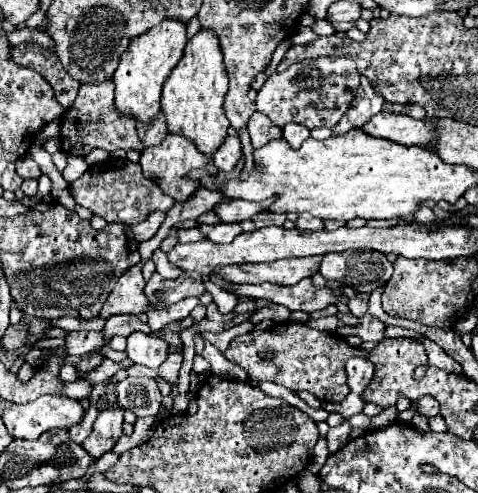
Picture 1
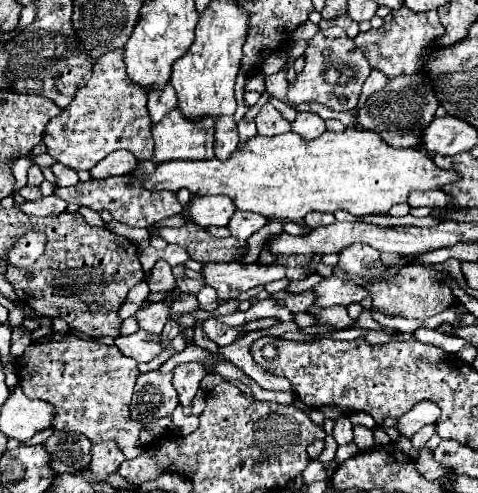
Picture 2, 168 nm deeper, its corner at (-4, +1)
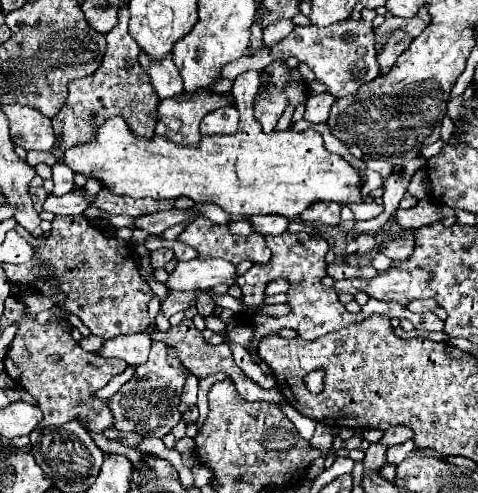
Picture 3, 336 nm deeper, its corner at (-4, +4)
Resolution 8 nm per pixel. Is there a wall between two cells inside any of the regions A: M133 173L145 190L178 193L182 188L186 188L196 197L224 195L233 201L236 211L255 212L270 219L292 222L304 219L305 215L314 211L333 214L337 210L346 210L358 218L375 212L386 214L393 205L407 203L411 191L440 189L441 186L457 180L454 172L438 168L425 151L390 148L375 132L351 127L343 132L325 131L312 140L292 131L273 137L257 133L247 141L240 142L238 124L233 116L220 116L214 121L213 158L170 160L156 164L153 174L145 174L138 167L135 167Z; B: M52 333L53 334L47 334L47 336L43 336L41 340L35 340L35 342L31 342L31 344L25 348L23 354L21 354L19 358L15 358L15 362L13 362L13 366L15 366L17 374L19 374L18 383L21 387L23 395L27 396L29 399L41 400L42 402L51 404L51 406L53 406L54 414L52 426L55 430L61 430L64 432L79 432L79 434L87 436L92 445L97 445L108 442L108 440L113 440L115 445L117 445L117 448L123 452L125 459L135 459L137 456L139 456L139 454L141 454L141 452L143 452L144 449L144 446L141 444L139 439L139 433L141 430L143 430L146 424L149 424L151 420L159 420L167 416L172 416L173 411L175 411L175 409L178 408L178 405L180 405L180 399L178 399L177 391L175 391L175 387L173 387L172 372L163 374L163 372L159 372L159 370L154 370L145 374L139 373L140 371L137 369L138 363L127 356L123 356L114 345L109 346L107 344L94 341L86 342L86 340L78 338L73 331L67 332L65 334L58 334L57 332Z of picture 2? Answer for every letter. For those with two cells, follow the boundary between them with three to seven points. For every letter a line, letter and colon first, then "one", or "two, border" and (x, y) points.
A: two, border (240, 142), (226, 159), (221, 160), (216, 156), (214, 157)
B: two, border (139, 373), (135, 378), (133, 386), (133, 393), (129, 404), (129, 415), (145, 425)

